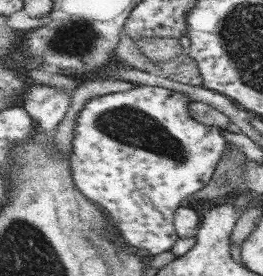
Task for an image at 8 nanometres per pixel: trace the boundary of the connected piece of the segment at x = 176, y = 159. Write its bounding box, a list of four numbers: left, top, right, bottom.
[69,85,231,257]

